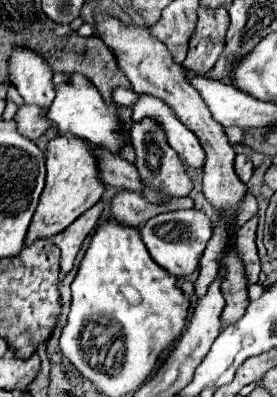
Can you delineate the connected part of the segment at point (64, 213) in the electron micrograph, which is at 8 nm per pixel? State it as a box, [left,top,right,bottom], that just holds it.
[26,136,106,244]

